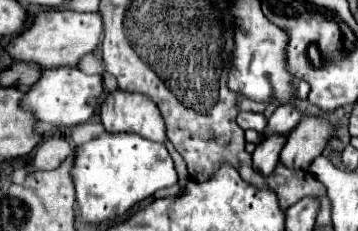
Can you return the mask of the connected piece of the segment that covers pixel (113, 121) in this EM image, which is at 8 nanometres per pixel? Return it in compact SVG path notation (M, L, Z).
M112 90L100 104L100 120L108 132L134 132L154 142L166 142L160 110L142 94Z

